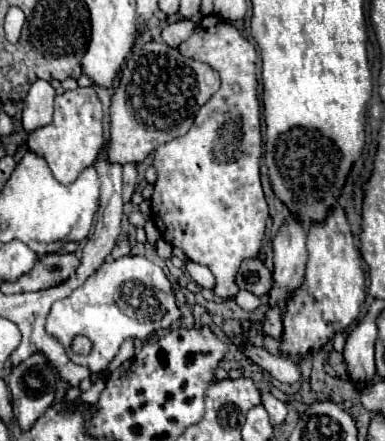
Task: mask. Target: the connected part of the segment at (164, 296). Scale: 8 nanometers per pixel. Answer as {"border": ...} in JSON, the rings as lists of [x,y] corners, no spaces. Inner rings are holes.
{"border":[[[125,255],[113,263],[103,263],[81,287],[77,287],[69,297],[59,299],[53,303],[49,315],[47,315],[47,323],[45,323],[45,331],[49,335],[53,335],[67,351],[69,359],[73,363],[79,363],[83,367],[87,367],[89,371],[103,371],[107,369],[107,365],[115,359],[121,343],[127,337],[135,337],[135,339],[147,339],[151,333],[155,333],[157,329],[169,327],[173,321],[177,321],[181,317],[179,307],[175,305],[175,295],[173,295],[173,287],[169,283],[169,279],[165,277],[163,269],[155,263],[151,263],[145,257],[137,257],[137,255]],[[75,335],[85,335],[91,343],[93,349],[89,355],[75,355],[71,351],[71,339]]]}

